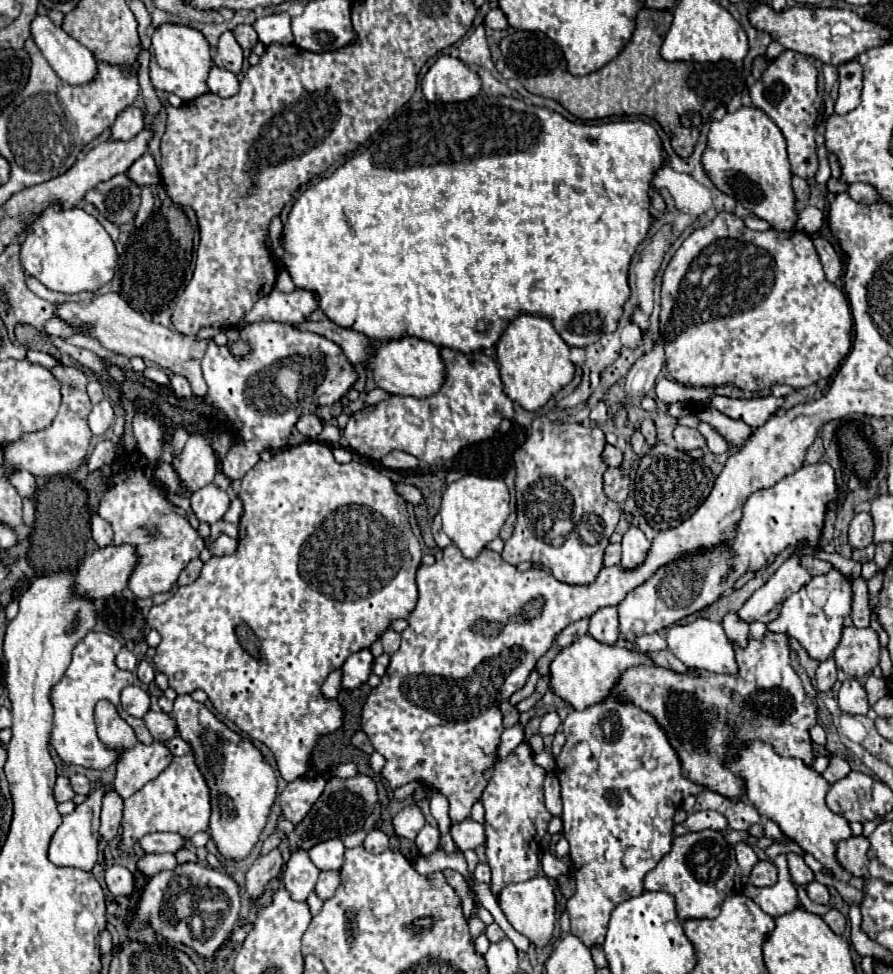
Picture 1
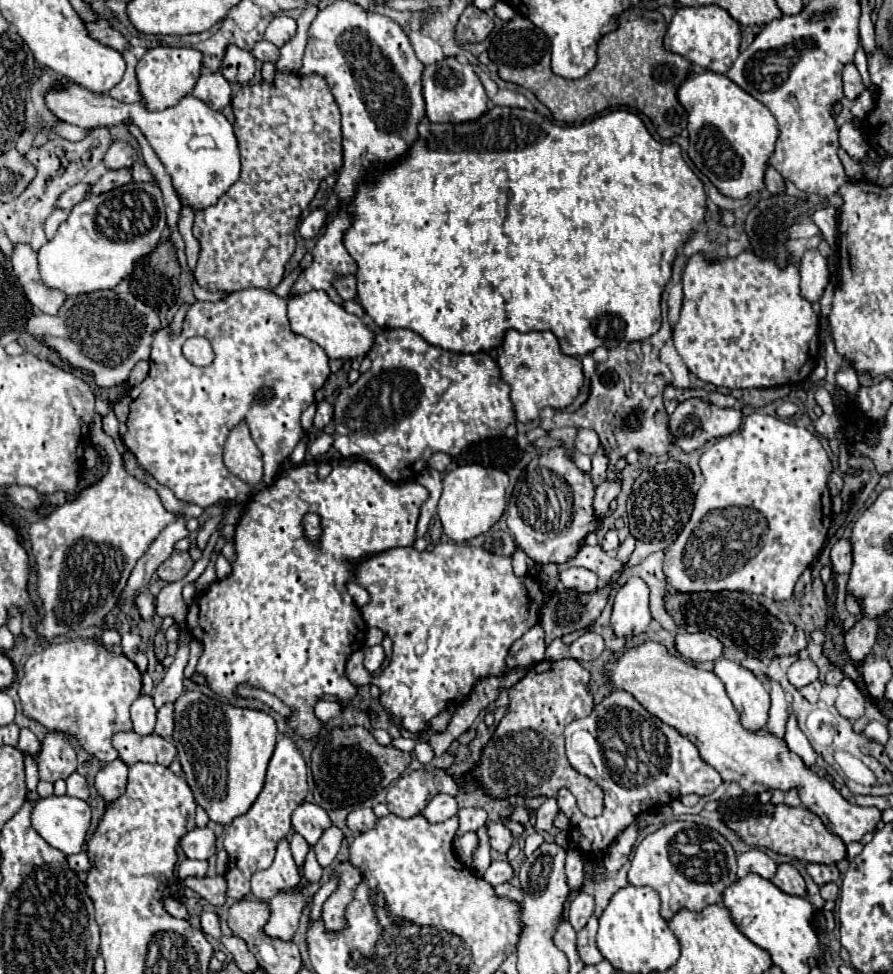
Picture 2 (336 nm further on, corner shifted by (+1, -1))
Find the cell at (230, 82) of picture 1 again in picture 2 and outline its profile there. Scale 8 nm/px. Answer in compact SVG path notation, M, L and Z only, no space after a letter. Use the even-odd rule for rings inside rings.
M217 71L211 75L201 75L199 81L195 83L195 89L191 95L201 99L205 105L213 107L215 111L221 111L225 105L231 103L231 85Z

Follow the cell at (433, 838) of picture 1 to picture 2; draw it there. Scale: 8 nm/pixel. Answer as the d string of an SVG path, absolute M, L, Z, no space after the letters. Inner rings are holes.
M439 793L435 795L429 805L425 807L423 815L431 821L431 823L441 823L441 821L447 821L449 817L457 815L459 807L457 807L457 801L453 795L447 795L447 793Z

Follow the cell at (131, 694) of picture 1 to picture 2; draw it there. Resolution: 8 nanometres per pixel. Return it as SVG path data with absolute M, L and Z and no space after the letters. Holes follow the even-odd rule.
M141 695L133 705L131 705L131 721L133 721L133 731L139 735L151 735L155 727L155 705L153 699L147 695Z

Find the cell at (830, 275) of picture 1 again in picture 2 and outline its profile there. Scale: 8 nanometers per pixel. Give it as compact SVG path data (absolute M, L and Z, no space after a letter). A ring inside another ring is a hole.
M817 249L805 251L799 263L799 275L801 275L801 297L807 299L809 303L819 301L831 277L827 257Z

